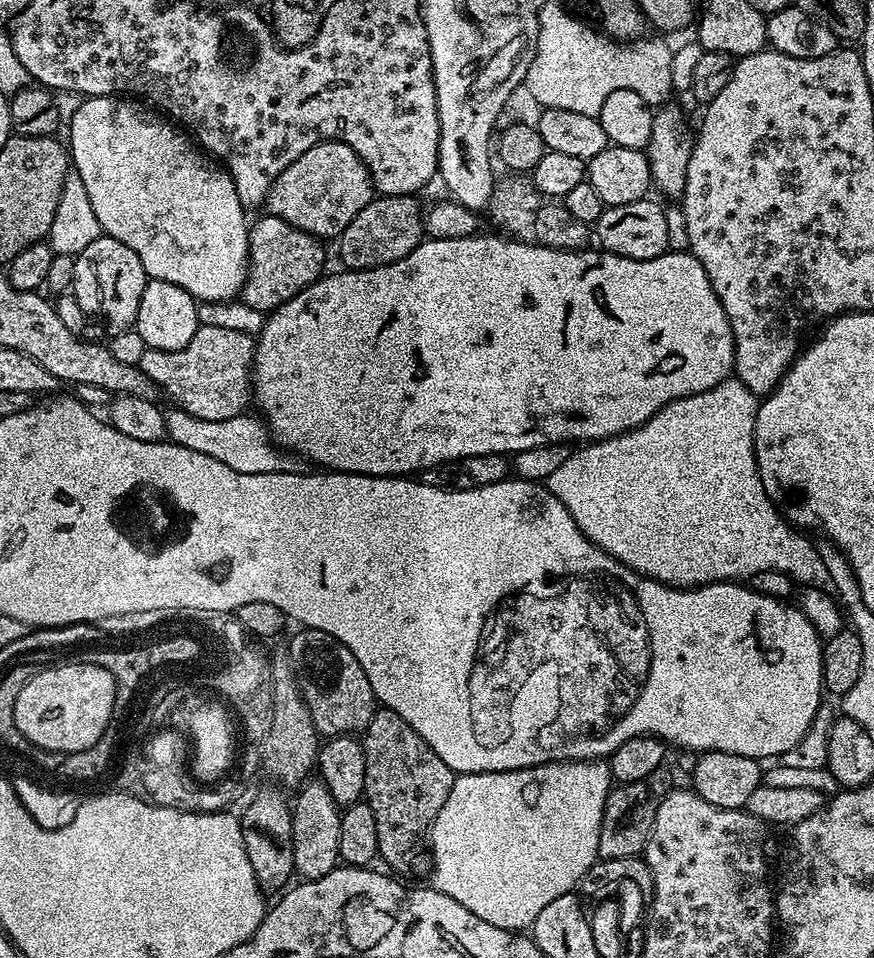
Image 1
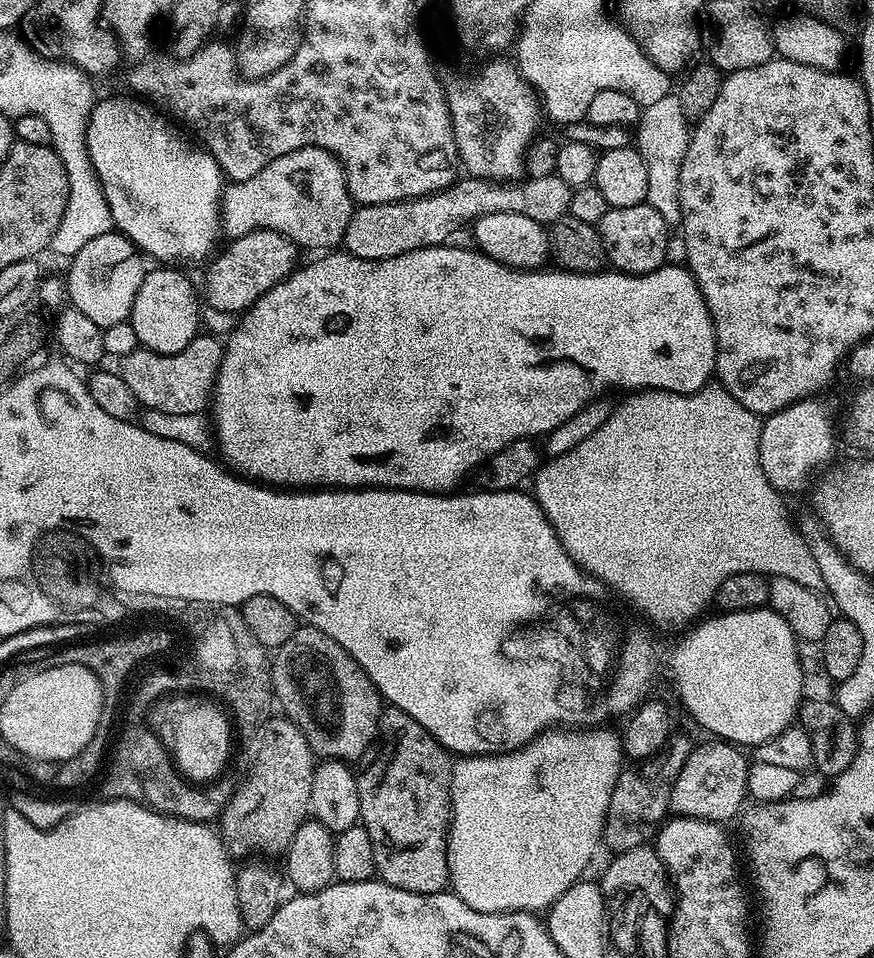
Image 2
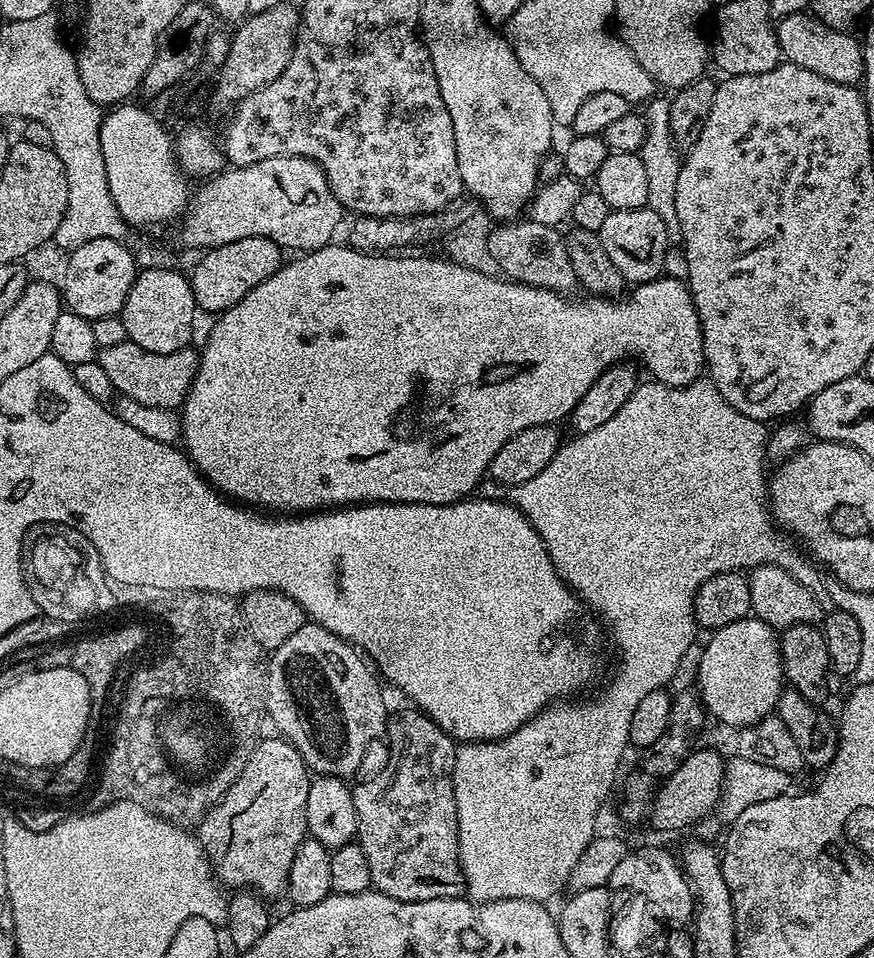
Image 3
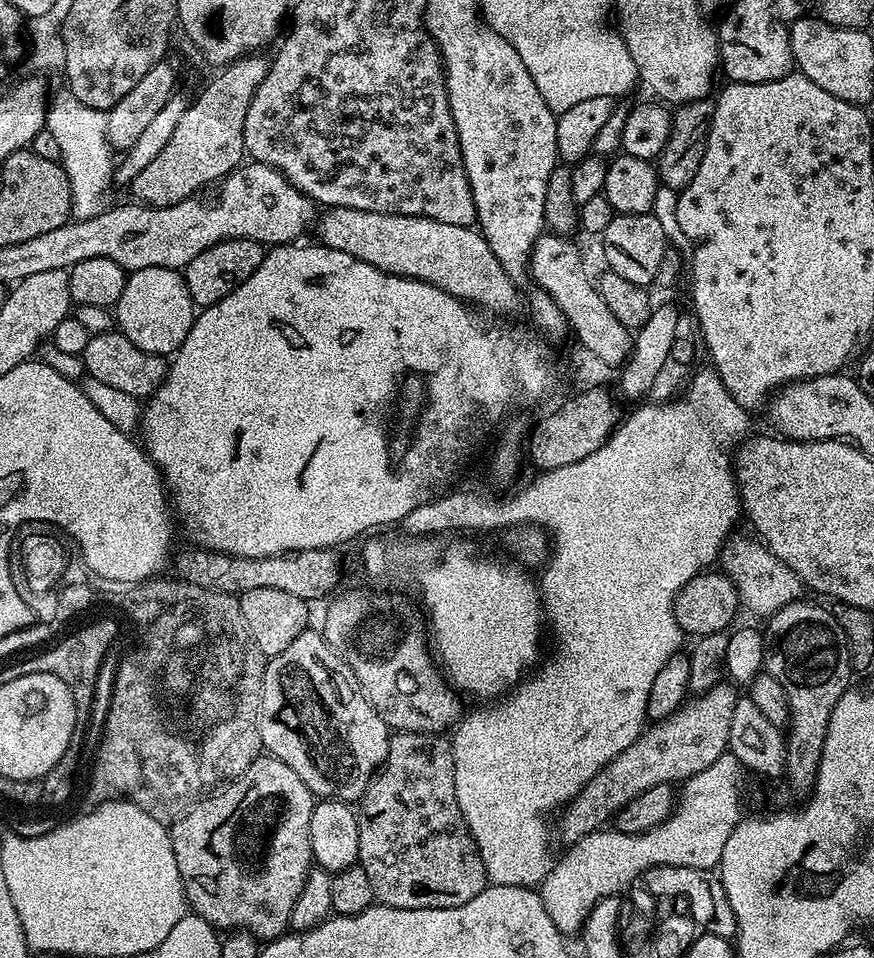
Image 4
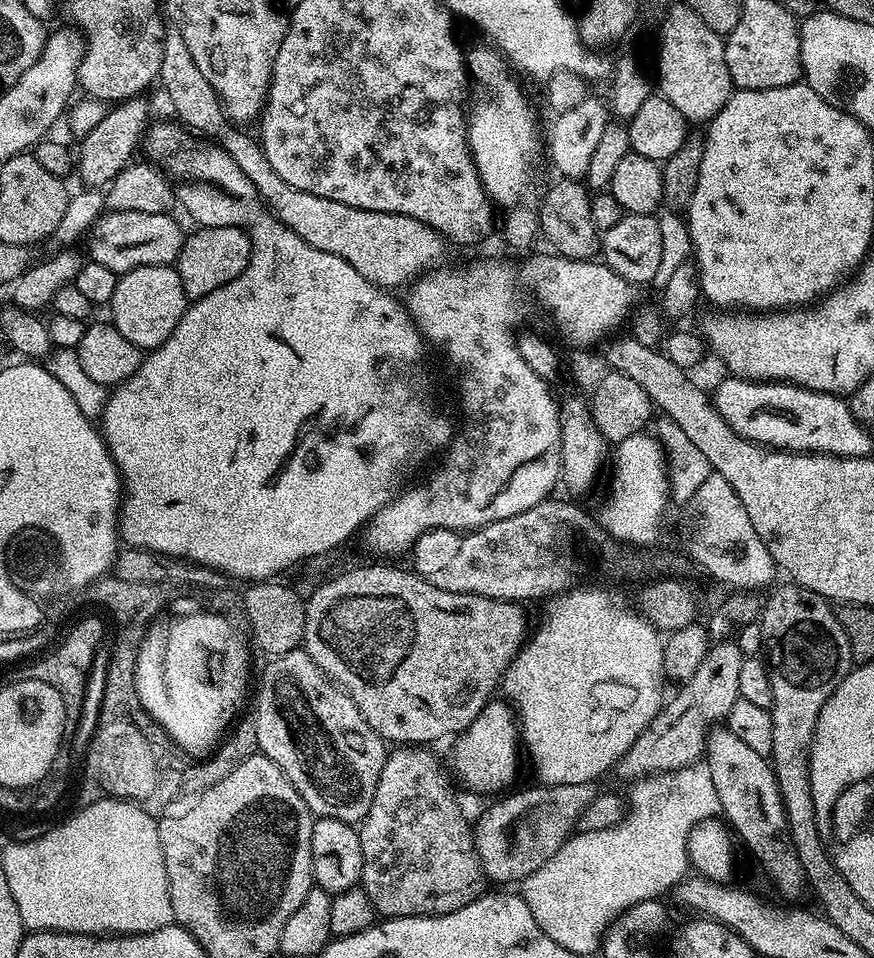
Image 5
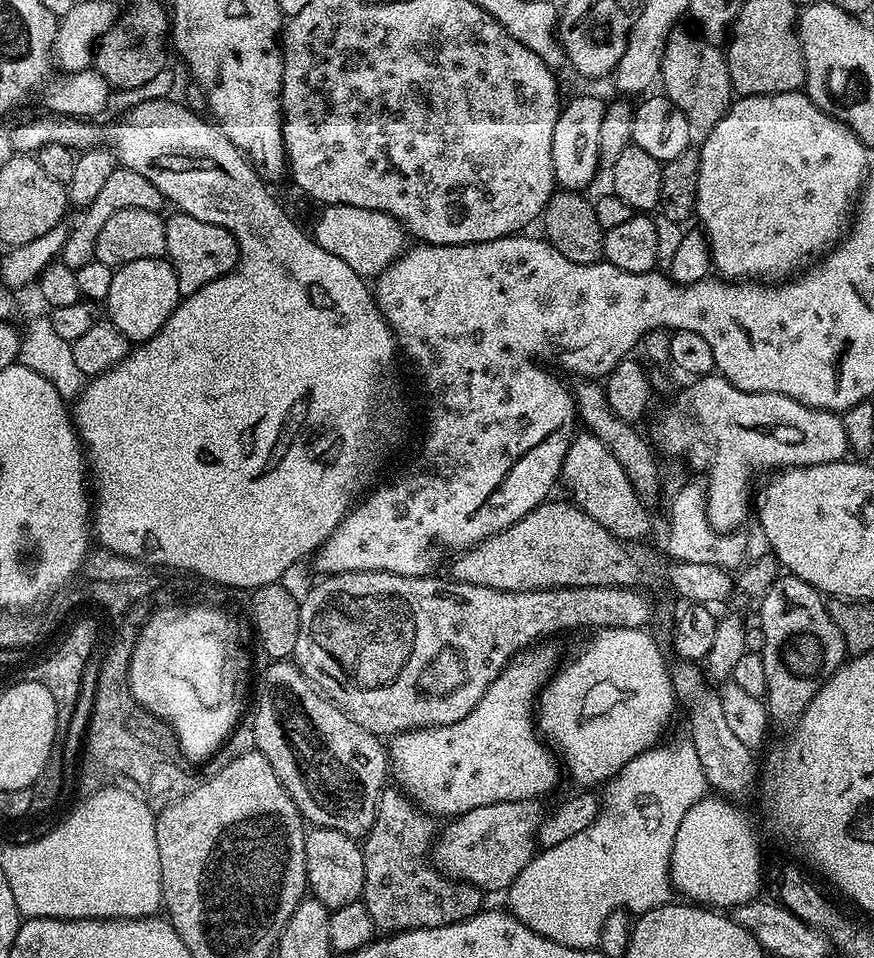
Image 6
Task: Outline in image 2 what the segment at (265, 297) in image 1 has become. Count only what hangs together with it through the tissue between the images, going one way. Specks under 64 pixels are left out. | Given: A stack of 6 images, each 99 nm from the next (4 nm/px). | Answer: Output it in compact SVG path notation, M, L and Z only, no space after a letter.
M259 228L245 236L235 237L229 244L232 245L207 265L209 268L204 276L204 288L202 284L206 304L208 299L209 306L220 312L247 312L254 302L258 302L258 298L262 298L262 294L266 294L266 290L281 284L298 267L298 249L294 241L269 228Z

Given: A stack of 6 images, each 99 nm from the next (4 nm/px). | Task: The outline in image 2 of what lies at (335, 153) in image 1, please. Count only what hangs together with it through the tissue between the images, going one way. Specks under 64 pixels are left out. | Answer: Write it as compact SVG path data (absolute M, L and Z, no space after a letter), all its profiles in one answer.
M299 148L274 158L254 178L246 178L229 183L225 187L221 201L222 232L225 237L245 236L259 228L269 228L286 238L290 238L297 249L324 248L332 250L344 239L344 231L354 211L352 195L348 193L348 183L344 177L344 167L325 148Z

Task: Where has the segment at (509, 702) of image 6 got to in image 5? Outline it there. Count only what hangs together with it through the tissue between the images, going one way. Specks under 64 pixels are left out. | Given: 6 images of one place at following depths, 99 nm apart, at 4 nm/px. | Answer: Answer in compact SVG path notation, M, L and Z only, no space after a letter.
M492 702L487 708L483 708L468 731L459 737L461 752L456 760L457 766L464 771L465 782L484 792L506 787L516 774L518 724L511 707L502 708L495 704Z

